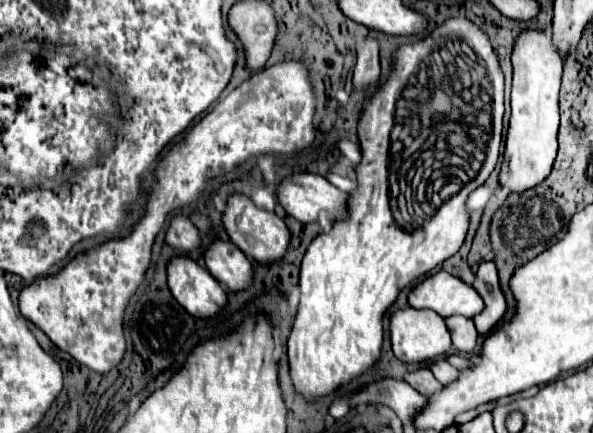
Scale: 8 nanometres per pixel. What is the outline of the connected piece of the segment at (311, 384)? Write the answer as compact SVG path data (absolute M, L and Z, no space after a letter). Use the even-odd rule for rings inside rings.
M451 18L441 28L433 30L425 40L401 46L395 52L395 58L397 60L389 80L371 96L359 120L363 160L355 170L359 188L349 198L349 218L345 222L335 222L331 232L319 234L307 248L301 262L301 300L293 330L289 334L287 354L295 392L311 404L333 394L337 388L353 382L369 368L379 364L385 312L397 302L397 296L403 288L411 286L435 266L443 264L443 260L461 248L469 228L465 200L489 178L499 156L499 138L503 128L503 74L487 34L483 34L465 18ZM441 38L451 38L449 42L465 42L465 46L469 46L469 50L473 50L473 54L485 62L487 75L493 75L493 134L489 134L489 154L477 178L473 178L469 186L463 186L461 194L449 198L449 202L441 206L437 214L433 214L433 222L429 222L425 230L417 230L417 234L405 234L405 230L397 230L397 226L393 226L393 214L389 214L389 182L385 182L385 166L389 166L389 126L393 126L393 102L397 102L397 94L401 94L401 86L405 86L407 76L417 74L421 58L429 58L429 50L433 50L433 46L441 46Z

